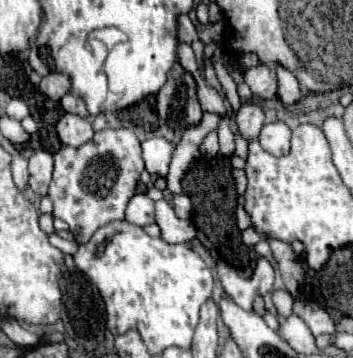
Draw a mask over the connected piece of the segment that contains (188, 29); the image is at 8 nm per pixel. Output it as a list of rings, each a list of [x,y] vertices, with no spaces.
[[[186,16],[178,18],[178,38],[180,42],[186,42],[186,44],[192,44],[194,40],[198,40],[198,30],[192,24],[192,20]]]

